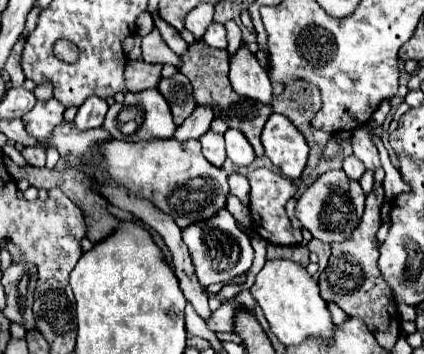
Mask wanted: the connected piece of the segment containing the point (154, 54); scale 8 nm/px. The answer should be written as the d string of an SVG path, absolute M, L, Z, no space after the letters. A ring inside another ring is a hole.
M153 29L149 35L143 37L141 51L143 51L143 61L147 63L171 63L179 67L179 57L163 43L157 29Z

